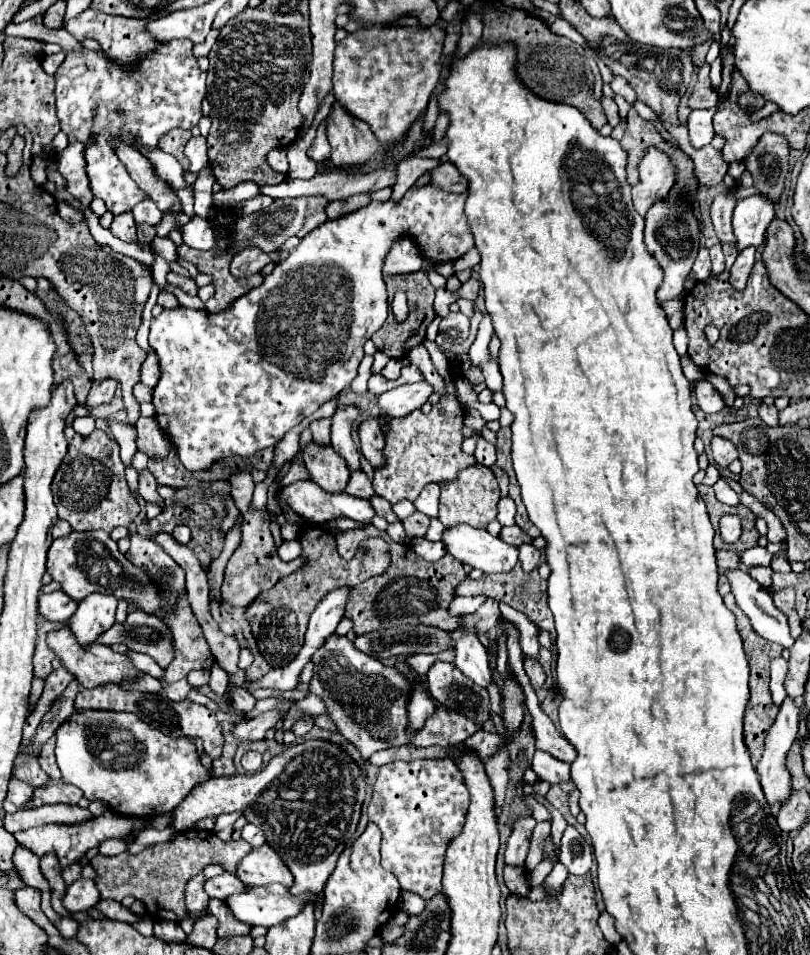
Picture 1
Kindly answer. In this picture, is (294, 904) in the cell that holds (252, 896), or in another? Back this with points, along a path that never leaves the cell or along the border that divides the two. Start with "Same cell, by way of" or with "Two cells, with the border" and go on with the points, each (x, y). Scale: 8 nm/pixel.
Same cell, by way of (252, 898)

